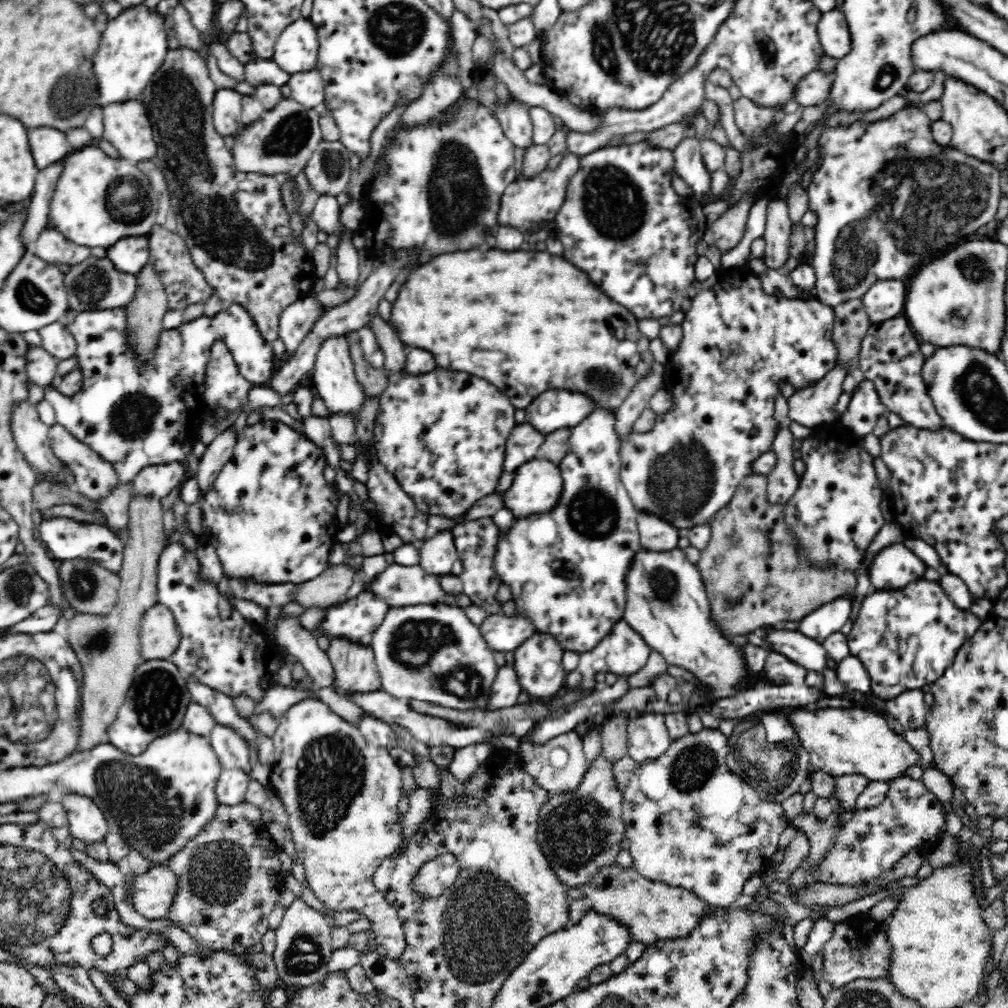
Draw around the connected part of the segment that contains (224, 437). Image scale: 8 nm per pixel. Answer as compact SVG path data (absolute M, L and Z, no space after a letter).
M231 426L218 433L213 441L207 444L206 451L198 462L196 476L194 476L198 481L198 488L200 488L198 501L202 502L202 496L212 488L213 482L222 471L223 466L231 460L236 436L234 428Z

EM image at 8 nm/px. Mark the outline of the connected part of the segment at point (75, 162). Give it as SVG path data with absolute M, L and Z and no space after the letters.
M92 146L73 152L72 156L65 158L64 172L60 176L52 204L50 204L48 226L58 230L58 233L61 233L68 241L90 249L102 247L107 250L126 236L151 234L156 226L158 194L150 192L150 180L138 170L138 167L124 159L110 158L106 152Z

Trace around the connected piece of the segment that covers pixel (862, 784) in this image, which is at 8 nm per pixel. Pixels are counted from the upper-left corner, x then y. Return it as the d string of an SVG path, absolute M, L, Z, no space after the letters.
M849 774L848 776L834 777L833 796L830 798L830 802L835 807L840 808L841 811L836 815L836 826L834 826L834 836L842 828L842 824L845 816L850 813L851 816L857 810L857 799L862 793L862 790L866 789L869 780L866 777L858 774Z

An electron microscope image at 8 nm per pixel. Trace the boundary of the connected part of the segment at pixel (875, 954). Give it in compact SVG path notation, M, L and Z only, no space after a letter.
M891 914L881 920L865 916L848 916L834 923L834 933L830 941L823 946L822 978L832 985L832 988L842 988L849 982L862 979L884 979L889 976L892 947L888 941L889 918Z

